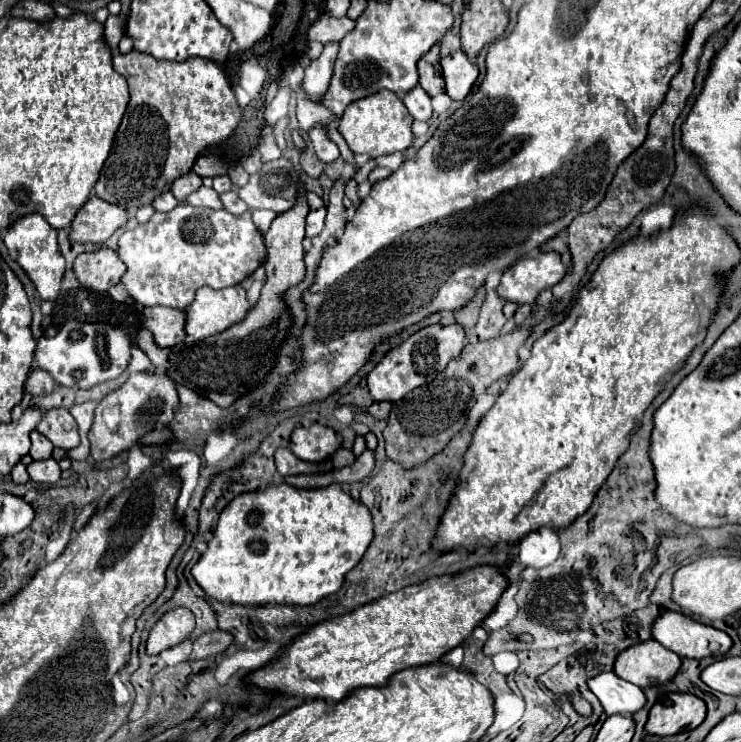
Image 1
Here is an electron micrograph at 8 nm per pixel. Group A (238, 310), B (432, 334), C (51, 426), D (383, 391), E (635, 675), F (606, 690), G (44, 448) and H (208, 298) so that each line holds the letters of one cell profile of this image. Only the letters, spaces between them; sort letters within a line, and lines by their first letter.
A H
B D
C
E
F
G

